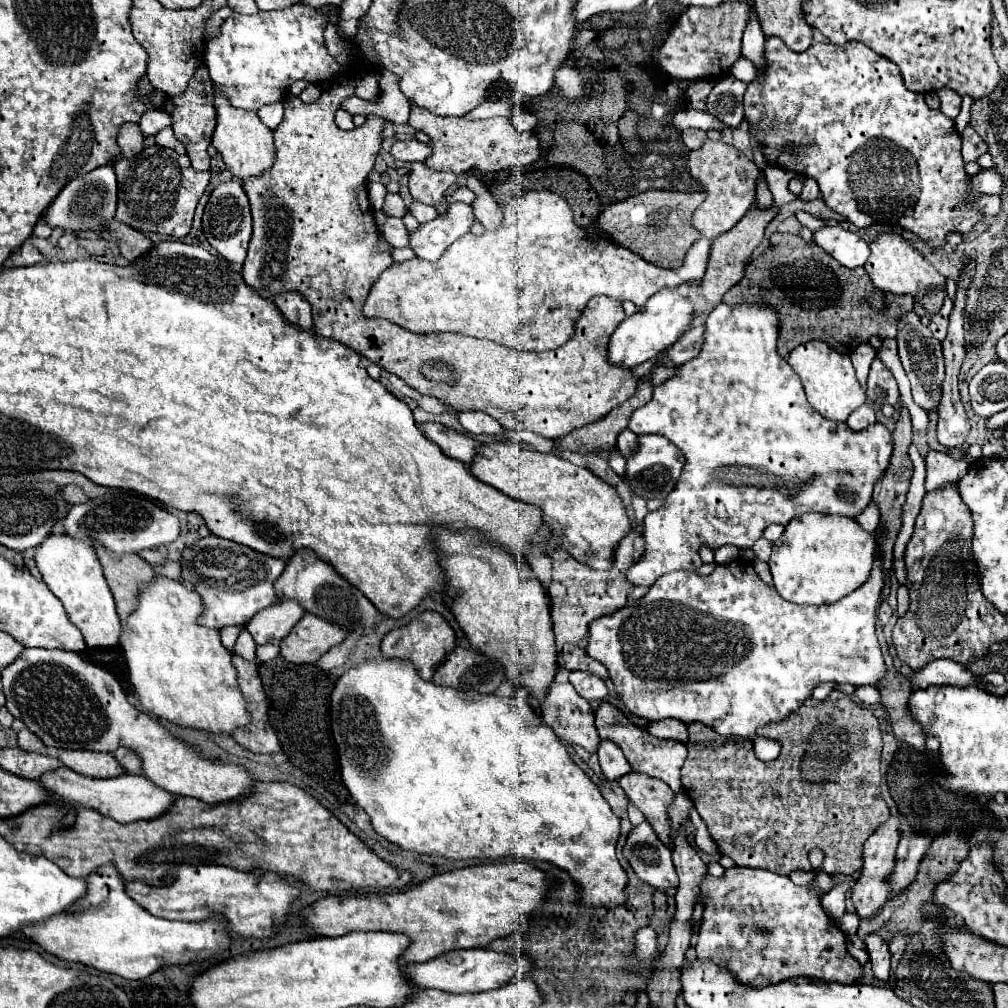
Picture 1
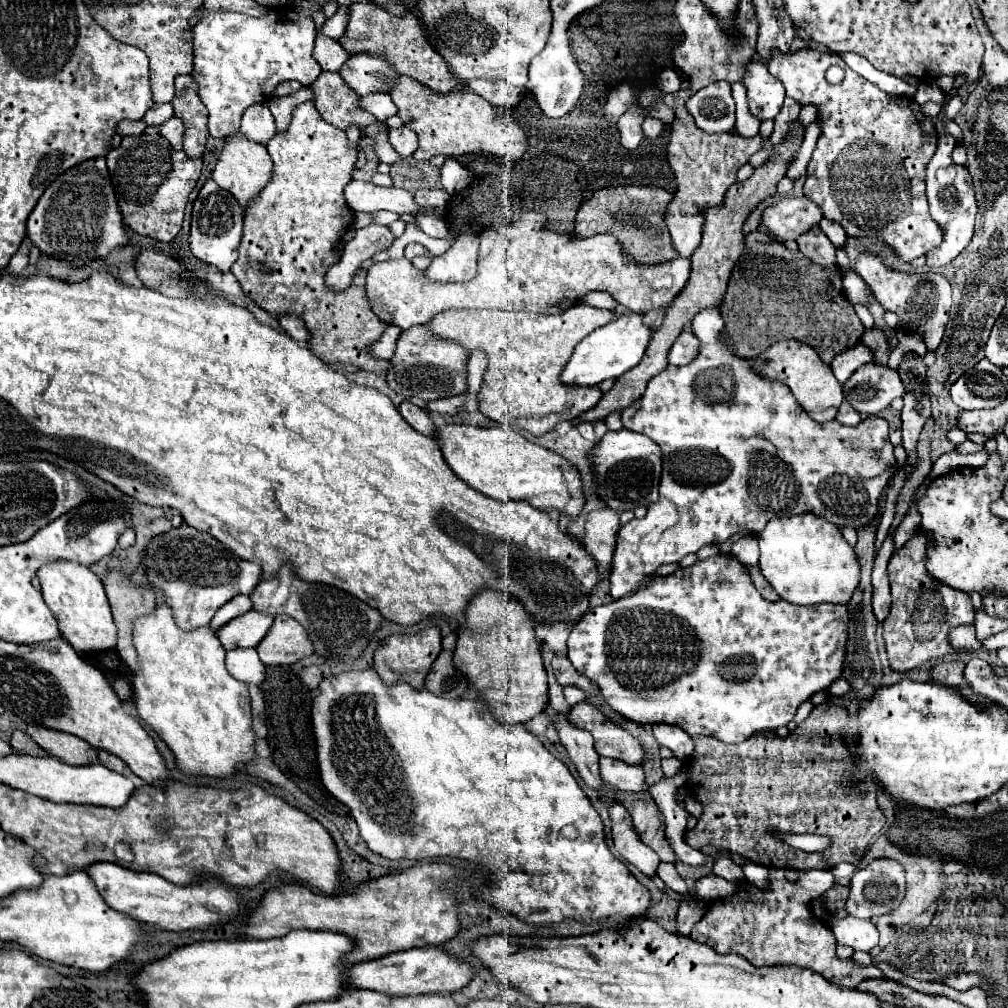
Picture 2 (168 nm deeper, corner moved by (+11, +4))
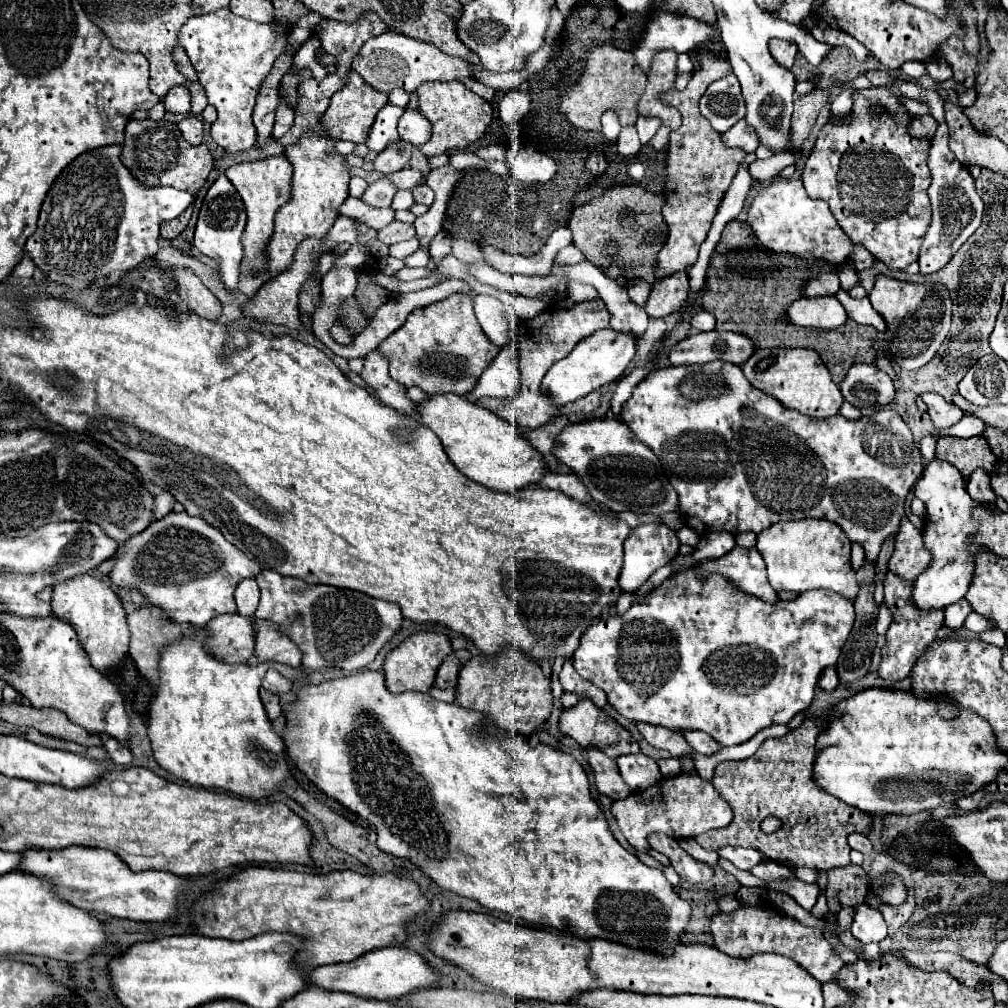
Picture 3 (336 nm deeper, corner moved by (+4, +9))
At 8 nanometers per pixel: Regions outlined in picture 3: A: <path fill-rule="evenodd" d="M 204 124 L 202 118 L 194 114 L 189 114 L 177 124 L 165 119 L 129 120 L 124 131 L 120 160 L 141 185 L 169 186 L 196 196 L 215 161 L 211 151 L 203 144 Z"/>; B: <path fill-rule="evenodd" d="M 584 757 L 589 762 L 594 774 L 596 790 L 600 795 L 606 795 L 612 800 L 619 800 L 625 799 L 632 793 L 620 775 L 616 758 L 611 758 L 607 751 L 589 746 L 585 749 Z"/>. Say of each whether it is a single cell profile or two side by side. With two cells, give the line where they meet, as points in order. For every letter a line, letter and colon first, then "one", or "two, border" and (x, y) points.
A: two, border (176, 124), (181, 135), (186, 140), (192, 144), (202, 143)
B: one

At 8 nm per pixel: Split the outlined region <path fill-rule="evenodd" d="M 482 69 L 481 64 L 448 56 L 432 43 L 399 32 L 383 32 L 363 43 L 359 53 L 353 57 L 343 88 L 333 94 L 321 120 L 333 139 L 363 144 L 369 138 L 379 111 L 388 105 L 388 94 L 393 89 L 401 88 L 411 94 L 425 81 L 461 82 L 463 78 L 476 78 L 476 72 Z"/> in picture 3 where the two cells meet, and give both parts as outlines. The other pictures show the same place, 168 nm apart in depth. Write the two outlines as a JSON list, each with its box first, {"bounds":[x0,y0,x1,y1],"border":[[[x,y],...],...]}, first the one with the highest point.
[{"bounds":[351,31,483,94],"border":[[[392,31],[383,32],[381,35],[372,37],[372,39],[368,39],[367,42],[363,43],[359,53],[353,57],[351,69],[359,73],[360,77],[363,77],[365,82],[371,85],[372,89],[380,90],[380,93],[389,94],[393,89],[401,88],[407,94],[411,94],[425,81],[461,82],[463,78],[476,78],[476,72],[482,70],[483,67],[481,64],[471,64],[471,62],[465,61],[460,57],[450,57],[441,52],[440,49],[437,49],[432,43],[426,43]]]},{"bounds":[321,69,388,144],"border":[[[350,69],[345,74],[343,88],[333,94],[321,120],[333,139],[363,144],[367,142],[373,122],[385,105],[388,105],[388,94],[372,89],[359,73]]]}]

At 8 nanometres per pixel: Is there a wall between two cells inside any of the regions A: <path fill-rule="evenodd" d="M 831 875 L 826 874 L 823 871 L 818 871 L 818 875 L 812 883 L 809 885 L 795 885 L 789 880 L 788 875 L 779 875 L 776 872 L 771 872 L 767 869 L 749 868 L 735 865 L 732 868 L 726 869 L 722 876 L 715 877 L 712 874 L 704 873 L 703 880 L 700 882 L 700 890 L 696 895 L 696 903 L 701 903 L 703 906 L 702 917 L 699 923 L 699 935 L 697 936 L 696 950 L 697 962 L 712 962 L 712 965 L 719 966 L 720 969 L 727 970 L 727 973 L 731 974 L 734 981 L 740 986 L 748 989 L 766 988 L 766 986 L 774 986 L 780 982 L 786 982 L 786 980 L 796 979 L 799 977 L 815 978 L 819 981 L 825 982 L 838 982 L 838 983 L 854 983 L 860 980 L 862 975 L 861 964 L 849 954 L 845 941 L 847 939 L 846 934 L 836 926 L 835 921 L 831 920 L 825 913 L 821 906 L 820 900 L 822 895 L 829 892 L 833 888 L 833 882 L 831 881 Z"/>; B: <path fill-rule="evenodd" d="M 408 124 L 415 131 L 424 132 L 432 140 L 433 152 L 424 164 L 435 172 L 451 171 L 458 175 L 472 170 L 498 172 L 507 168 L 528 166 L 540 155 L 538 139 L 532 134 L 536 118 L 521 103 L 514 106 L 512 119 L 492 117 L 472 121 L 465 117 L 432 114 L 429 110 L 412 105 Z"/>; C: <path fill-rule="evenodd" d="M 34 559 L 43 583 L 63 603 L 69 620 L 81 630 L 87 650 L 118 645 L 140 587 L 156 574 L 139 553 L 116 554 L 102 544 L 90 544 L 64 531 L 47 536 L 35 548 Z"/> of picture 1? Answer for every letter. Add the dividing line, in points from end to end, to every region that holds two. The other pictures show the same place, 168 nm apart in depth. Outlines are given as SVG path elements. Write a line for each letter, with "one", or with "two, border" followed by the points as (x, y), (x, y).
A: one
B: two, border (512, 119), (512, 125), (517, 130), (531, 132)
C: two, border (93, 544), (93, 549), (99, 560), (105, 581), (112, 594), (116, 614), (123, 625)

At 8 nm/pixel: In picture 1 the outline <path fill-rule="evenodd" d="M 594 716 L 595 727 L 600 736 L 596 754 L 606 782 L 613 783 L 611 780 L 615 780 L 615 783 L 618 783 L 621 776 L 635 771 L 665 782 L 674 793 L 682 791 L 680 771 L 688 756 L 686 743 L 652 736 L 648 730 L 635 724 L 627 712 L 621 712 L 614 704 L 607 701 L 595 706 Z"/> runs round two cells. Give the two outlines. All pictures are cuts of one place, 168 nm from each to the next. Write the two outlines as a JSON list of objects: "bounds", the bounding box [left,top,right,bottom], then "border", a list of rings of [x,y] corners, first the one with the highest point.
[{"bounds":[594,701,688,793],"border":[[[602,701],[595,706],[594,716],[595,727],[597,727],[600,739],[608,738],[608,740],[615,742],[623,751],[632,771],[648,774],[649,777],[665,782],[674,793],[682,791],[680,771],[688,756],[686,743],[652,736],[648,730],[635,724],[628,717],[627,712],[621,712],[614,704],[607,701]]]},{"bounds":[596,738,632,783],"border":[[[608,738],[600,739],[596,746],[596,754],[606,782],[613,783],[611,780],[615,780],[615,783],[618,783],[621,776],[632,772],[631,765],[625,759],[623,751]]]}]

